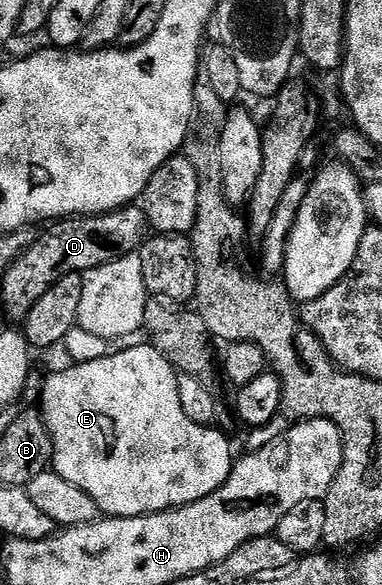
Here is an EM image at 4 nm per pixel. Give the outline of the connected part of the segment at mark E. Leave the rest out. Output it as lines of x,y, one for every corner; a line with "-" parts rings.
150,343
137,345
125,349
123,352
112,351
109,356
97,358
96,361
84,364
72,363
68,367
53,373
51,377
48,375
43,382
41,415
44,422
47,423
47,429
55,447
53,471
61,474
61,478
73,482
73,486
81,486
81,490
85,490
85,494
89,494
89,498
93,498
93,502
97,502
99,511
104,517
133,518
134,516
148,516
154,512
167,512
170,508
180,508
213,494
229,478
233,467
230,442
218,432
218,427
189,422
185,410
181,410
181,398
177,395
177,382
179,381
177,370
163,357
162,351
158,347
152,346

